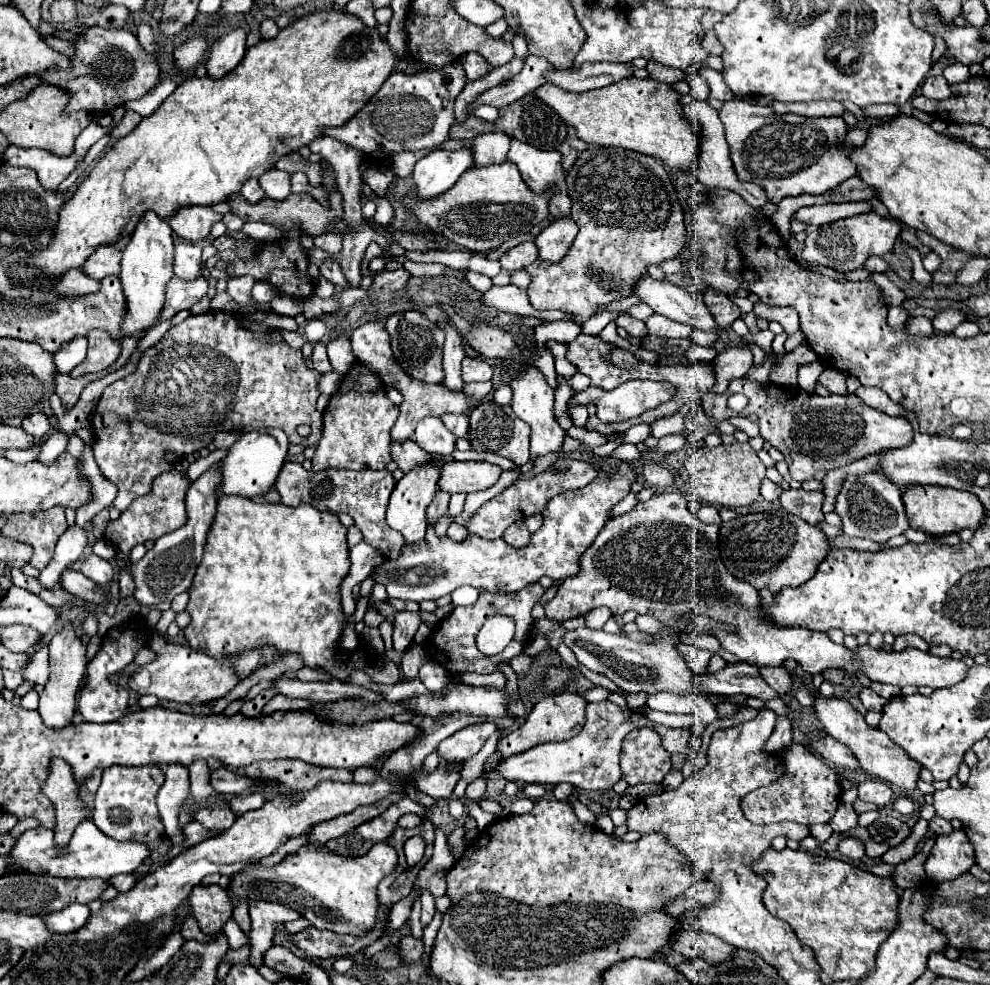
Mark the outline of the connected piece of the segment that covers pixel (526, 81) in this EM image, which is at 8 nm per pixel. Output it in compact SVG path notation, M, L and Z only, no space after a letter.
M530 55L526 59L524 69L518 75L514 75L512 79L508 79L502 85L496 85L494 89L488 89L482 95L478 95L474 99L474 103L468 107L468 113L472 113L482 103L492 105L492 107L504 107L504 105L518 101L526 93L530 93L546 83L546 79L542 79L542 71L546 71L546 69L552 69L552 65L546 63L546 59L538 59L538 57Z

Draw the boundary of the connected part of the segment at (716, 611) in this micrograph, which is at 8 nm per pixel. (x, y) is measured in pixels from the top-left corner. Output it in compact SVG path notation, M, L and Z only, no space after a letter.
M660 493L650 501L638 503L634 511L610 519L602 529L602 535L582 555L582 571L576 577L566 579L552 601L544 605L546 617L566 621L604 605L614 615L624 615L634 609L640 615L652 615L668 627L682 629L688 615L706 615L718 623L732 625L734 631L712 629L722 649L734 653L738 659L746 659L758 667L780 667L786 659L794 659L806 673L822 673L826 669L844 669L850 675L858 671L866 673L872 681L904 685L928 685L942 689L960 683L968 665L950 657L936 657L918 649L906 649L902 653L876 651L870 645L860 647L856 655L844 645L828 639L828 635L806 631L804 627L782 627L772 623L762 613L762 601L758 591L728 573L720 559L718 549L720 527L698 521L688 509L686 499L680 493Z

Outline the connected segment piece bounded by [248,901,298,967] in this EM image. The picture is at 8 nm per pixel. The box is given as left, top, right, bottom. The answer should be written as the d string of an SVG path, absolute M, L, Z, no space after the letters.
M252 901L250 903L250 931L248 931L248 947L250 947L250 965L262 965L264 953L274 945L274 931L284 921L298 919L298 913L282 907L280 903L268 901Z

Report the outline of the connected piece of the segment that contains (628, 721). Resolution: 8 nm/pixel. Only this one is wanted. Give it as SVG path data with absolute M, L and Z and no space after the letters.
M612 701L588 703L586 705L586 723L580 735L560 741L560 743L544 743L524 751L522 755L512 755L506 763L498 765L498 773L508 781L518 783L540 783L540 785L556 785L556 783L570 783L574 787L586 791L610 791L612 785L622 777L620 775L620 749L624 737L638 727L652 727L662 737L662 745L670 755L684 755L686 759L692 757L692 729L672 729L658 723L652 723L646 715L640 715L632 709L622 709Z

